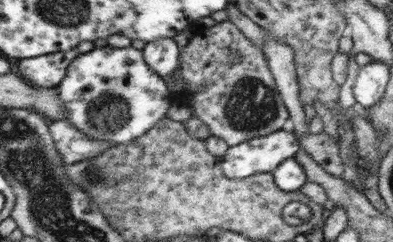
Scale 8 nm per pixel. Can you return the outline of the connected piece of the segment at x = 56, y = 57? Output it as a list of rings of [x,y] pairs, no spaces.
[[[81,41],[70,51],[57,51],[39,57],[21,59],[19,61],[19,76],[23,79],[37,84],[41,88],[55,88],[66,75],[67,66],[75,57],[88,53],[93,49],[94,43],[91,41]]]

